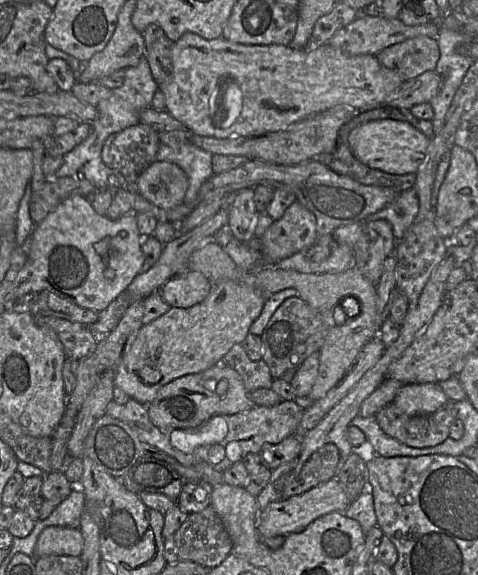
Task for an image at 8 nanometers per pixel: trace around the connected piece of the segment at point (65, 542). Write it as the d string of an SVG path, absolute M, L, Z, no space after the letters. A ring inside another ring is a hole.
M49 526L39 535L35 557L47 555L68 555L81 557L84 539L78 528Z

